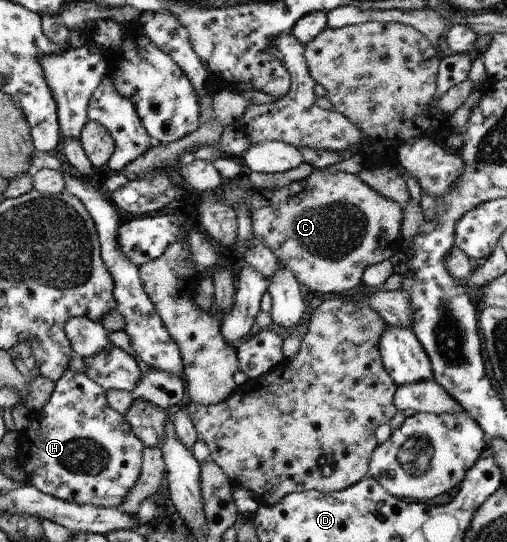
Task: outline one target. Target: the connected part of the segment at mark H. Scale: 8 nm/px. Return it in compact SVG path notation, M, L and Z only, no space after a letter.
M68 369L64 372L64 376L55 383L54 392L52 392L48 402L39 410L34 410L30 413L30 422L26 430L21 432L19 436L19 449L17 460L20 462L22 471L26 473L28 483L30 483L36 490L40 490L44 494L55 496L58 500L65 500L68 502L75 502L79 505L94 505L97 507L119 507L120 504L127 499L131 490L139 482L139 476L142 474L144 445L143 441L139 439L131 428L130 422L123 413L116 412L111 405L106 402L106 392L104 387L96 384L95 380L90 380L86 373L73 372Z

